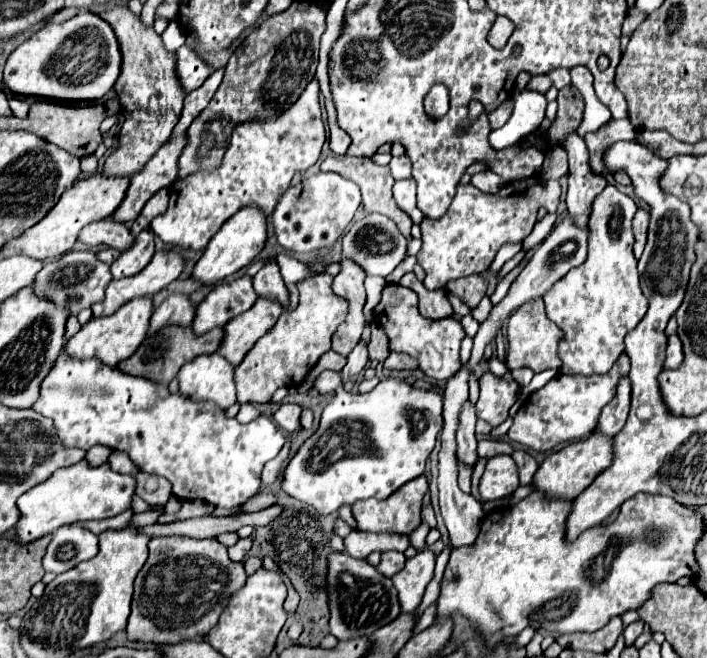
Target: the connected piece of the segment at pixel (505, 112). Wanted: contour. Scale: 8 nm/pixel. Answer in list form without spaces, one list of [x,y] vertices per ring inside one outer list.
[[[507,99],[507,101],[503,101],[493,113],[491,113],[491,129],[497,129],[497,127],[501,127],[501,125],[505,125],[507,123],[507,119],[511,117],[511,105],[513,105],[513,101],[511,99]]]

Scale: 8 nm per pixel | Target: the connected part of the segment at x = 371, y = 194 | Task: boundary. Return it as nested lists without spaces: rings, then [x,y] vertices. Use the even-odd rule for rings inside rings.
[[[337,157],[337,173],[345,179],[351,179],[359,185],[363,195],[363,207],[367,213],[383,213],[391,217],[399,231],[411,241],[411,219],[405,211],[401,211],[393,199],[393,183],[389,167],[375,165],[371,159],[357,159],[357,157]]]

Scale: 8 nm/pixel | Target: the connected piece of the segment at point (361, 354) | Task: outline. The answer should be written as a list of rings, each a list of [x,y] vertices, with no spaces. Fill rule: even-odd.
[[[359,341],[359,345],[349,353],[347,365],[341,369],[341,379],[343,379],[343,383],[351,381],[357,373],[361,373],[361,371],[365,369],[367,361],[369,361],[369,357],[367,357],[367,345],[365,345],[363,341]]]

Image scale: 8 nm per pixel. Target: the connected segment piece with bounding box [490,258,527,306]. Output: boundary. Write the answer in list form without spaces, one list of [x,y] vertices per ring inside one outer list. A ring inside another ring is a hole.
[[[524,258],[518,266],[516,266],[512,271],[510,271],[504,279],[502,279],[499,284],[497,285],[497,289],[493,293],[493,295],[490,297],[491,302],[493,303],[493,306],[497,305],[503,297],[507,294],[512,282],[515,280],[517,275],[522,271],[523,267],[527,264],[526,258]]]

